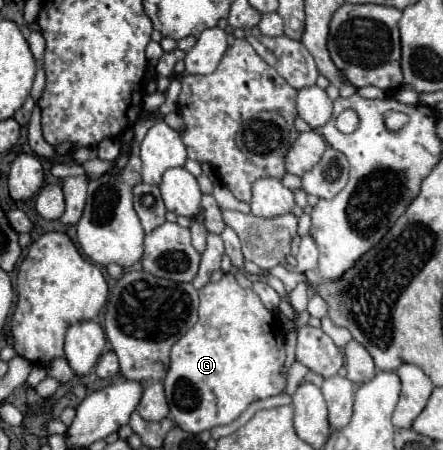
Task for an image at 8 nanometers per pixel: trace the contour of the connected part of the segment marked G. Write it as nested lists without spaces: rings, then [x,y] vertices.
[[[225,274],[219,282],[203,286],[199,298],[199,322],[173,344],[171,366],[163,380],[171,418],[191,434],[231,424],[251,402],[281,394],[287,380],[281,374],[283,330],[251,288],[239,286],[233,274]]]

